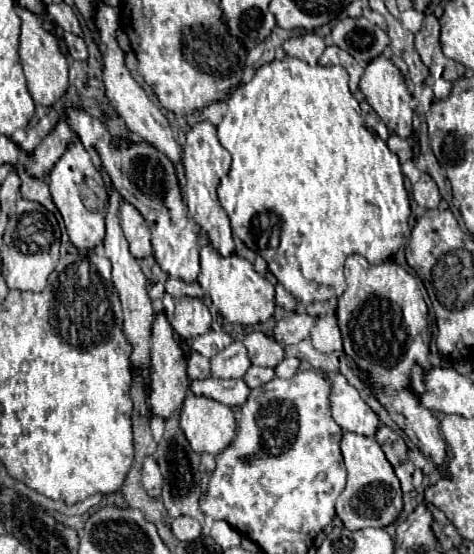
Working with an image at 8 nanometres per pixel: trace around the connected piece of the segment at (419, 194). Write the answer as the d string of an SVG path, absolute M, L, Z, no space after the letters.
M422 175L420 181L414 185L412 189L412 197L414 201L422 207L422 209L436 209L438 203L440 203L440 193L438 193L438 187L436 183L432 181L430 175Z

